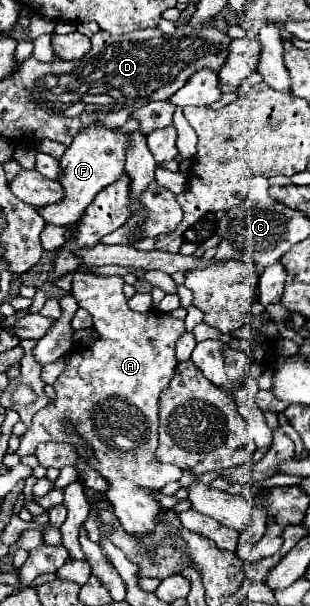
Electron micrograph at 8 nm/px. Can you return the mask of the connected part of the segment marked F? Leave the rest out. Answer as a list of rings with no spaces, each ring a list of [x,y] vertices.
[[[93,122],[81,132],[75,134],[73,144],[67,148],[67,152],[61,158],[61,168],[63,168],[63,178],[59,180],[65,190],[65,198],[59,204],[51,204],[45,208],[39,208],[39,214],[47,224],[57,224],[57,226],[73,226],[81,220],[85,214],[85,208],[93,202],[93,198],[109,184],[117,182],[123,176],[123,166],[125,166],[125,154],[127,146],[131,144],[131,134],[129,132],[119,132],[111,130],[101,122]]]

